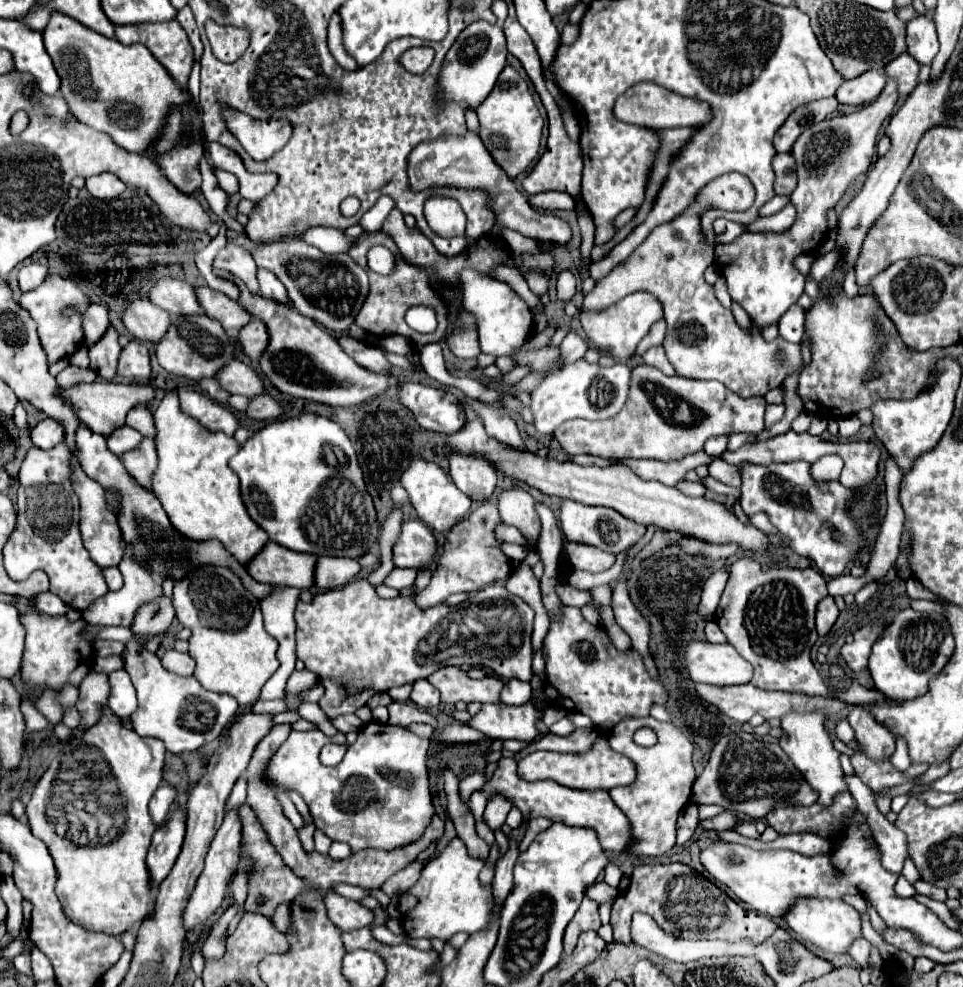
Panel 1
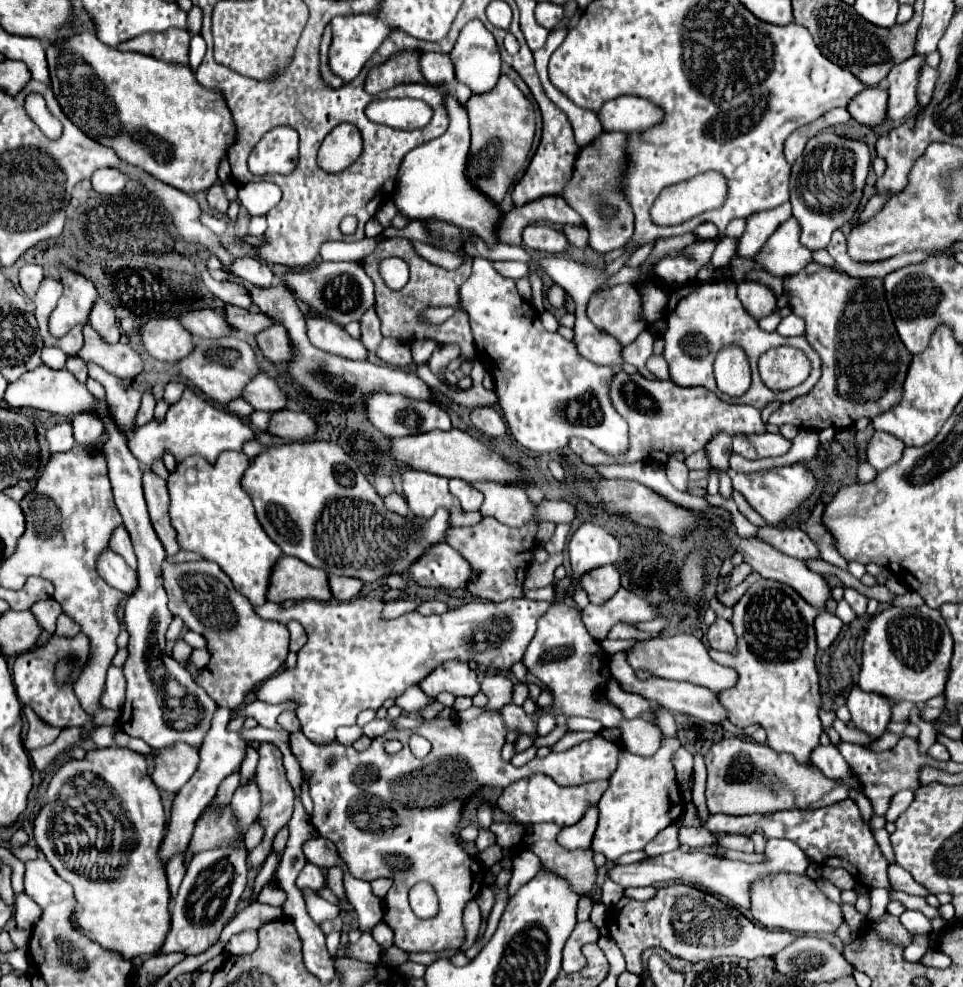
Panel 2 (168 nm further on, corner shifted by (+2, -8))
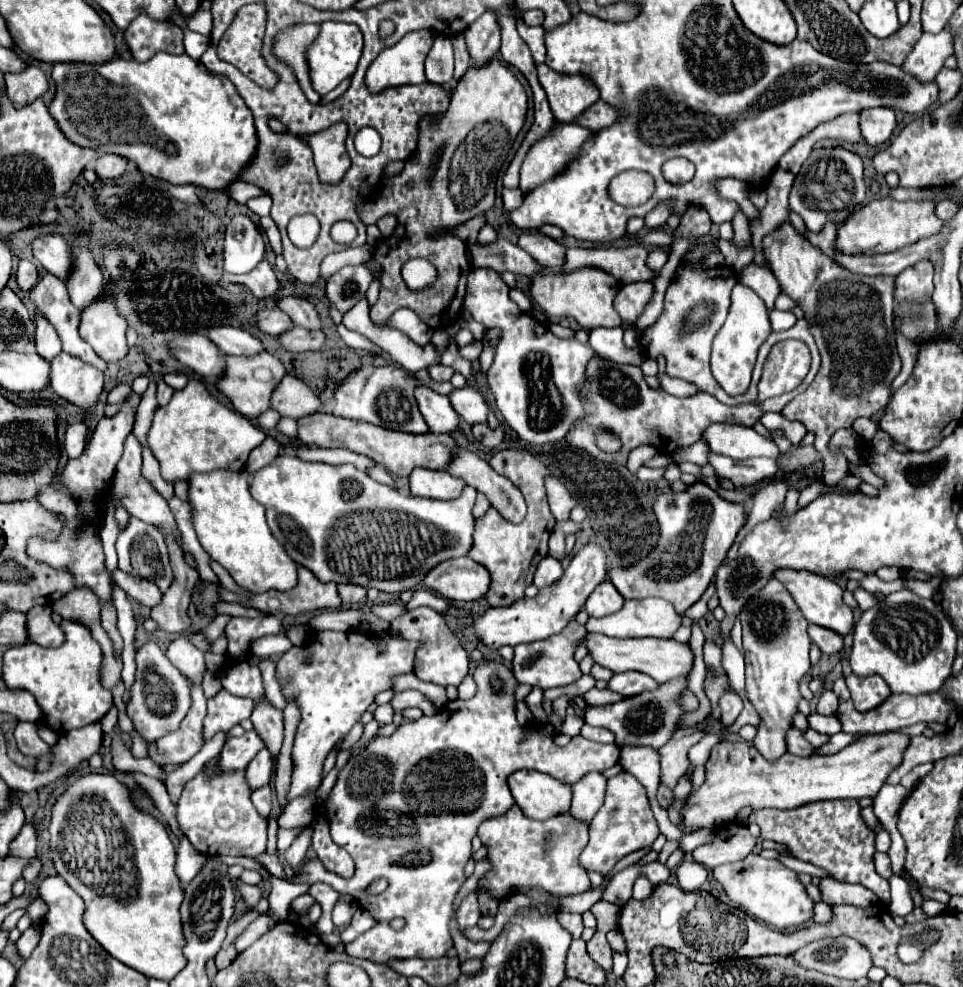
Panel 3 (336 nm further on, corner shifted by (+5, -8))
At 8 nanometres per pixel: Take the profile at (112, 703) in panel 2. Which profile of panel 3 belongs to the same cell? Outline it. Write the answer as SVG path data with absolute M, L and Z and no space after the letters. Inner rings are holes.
M63 620L67 642L59 648L41 648L39 644L23 644L7 648L3 654L3 682L9 690L29 690L39 708L43 710L43 722L53 732L63 734L87 724L99 722L113 706L113 696L99 684L101 646L91 636L91 630L75 620Z

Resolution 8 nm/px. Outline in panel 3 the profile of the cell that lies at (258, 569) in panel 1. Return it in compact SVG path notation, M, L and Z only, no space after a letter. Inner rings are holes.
M303 566L299 568L299 584L289 590L289 592L265 592L265 594L257 594L257 596L240 596L229 590L225 590L225 586L221 588L221 600L227 603L239 603L247 608L255 608L267 614L283 614L283 616L297 616L303 612L311 612L311 610L327 610L327 608L341 608L341 596L337 592L337 586L333 582L323 584L315 578L313 572L305 570Z

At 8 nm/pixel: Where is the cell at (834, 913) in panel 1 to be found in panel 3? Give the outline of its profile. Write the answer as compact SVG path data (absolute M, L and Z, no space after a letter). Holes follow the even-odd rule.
M749 854L741 862L713 868L713 878L723 886L733 906L777 930L801 928L813 918L815 902L807 896L805 886L797 880L797 872L789 870L779 860L765 860L759 854Z

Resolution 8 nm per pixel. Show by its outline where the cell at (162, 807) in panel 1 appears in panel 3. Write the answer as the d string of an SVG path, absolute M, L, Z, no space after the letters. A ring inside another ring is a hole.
M191 682L191 708L189 714L183 718L181 726L157 742L149 744L149 756L159 762L161 766L165 764L177 764L177 762L187 762L191 760L199 750L201 750L201 724L207 714L207 698L203 694L203 688L195 682Z

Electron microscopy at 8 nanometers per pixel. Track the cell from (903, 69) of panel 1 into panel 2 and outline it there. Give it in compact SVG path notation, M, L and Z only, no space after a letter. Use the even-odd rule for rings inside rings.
M930 66L920 68L920 78L918 78L918 104L920 106L926 106L930 102L936 78L938 78L938 72L934 68Z

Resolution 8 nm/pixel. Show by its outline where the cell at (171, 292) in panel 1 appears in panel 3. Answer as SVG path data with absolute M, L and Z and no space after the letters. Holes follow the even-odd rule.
M215 326L209 338L213 338L213 342L219 346L223 354L231 354L231 356L253 356L265 350L261 340L257 340L245 330L231 326Z

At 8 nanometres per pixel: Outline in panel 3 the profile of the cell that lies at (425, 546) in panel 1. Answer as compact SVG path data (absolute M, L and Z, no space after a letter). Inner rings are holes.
M451 558L435 566L423 580L431 590L451 600L479 600L489 590L489 572L471 558Z

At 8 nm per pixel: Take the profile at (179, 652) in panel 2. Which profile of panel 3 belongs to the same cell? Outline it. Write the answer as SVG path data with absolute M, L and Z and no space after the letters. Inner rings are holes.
M179 636L177 640L171 642L171 646L165 652L167 658L171 658L175 662L175 666L191 680L195 680L197 684L201 684L203 672L205 668L205 660L203 660L203 652L193 648L191 642L185 640L185 636Z

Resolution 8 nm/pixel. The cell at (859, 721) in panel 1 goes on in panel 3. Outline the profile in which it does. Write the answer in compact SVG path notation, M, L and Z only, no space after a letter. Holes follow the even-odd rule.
M879 674L875 676L847 676L847 686L851 690L851 700L857 710L865 712L871 708L877 708L889 694L889 686L883 682Z

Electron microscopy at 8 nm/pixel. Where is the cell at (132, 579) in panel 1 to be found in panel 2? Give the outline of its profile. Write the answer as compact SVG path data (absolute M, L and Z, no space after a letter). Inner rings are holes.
M120 526L114 534L112 534L112 540L110 540L110 548L114 552L118 552L130 568L136 568L136 556L134 556L134 550L132 550L132 542L130 542L130 536L126 532L124 526Z

